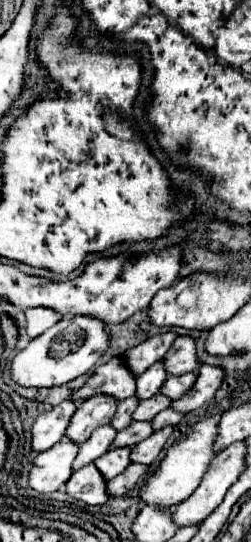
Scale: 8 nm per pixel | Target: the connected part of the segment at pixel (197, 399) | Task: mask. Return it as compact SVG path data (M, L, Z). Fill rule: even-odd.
M208 364L200 366L194 386L182 398L174 400L170 404L170 408L178 410L182 414L200 408L206 400L210 400L214 396L214 392L220 388L222 380L224 380L224 370L220 370L216 366L208 366Z

